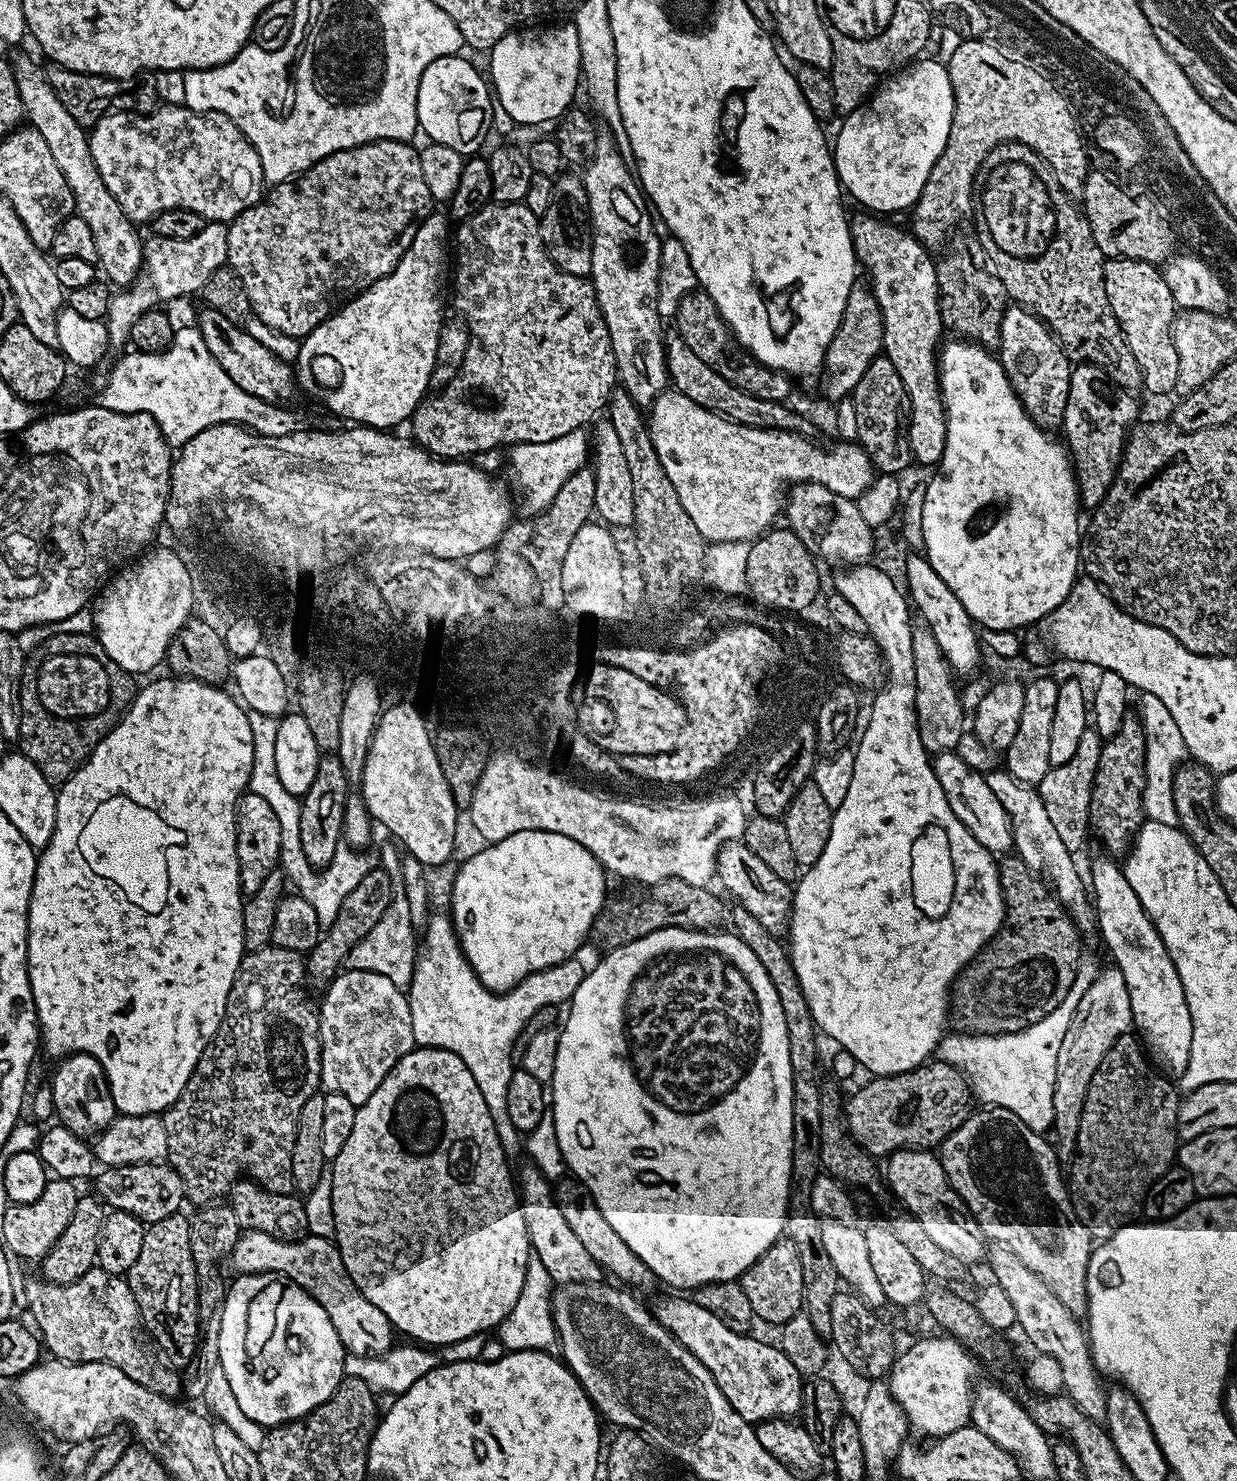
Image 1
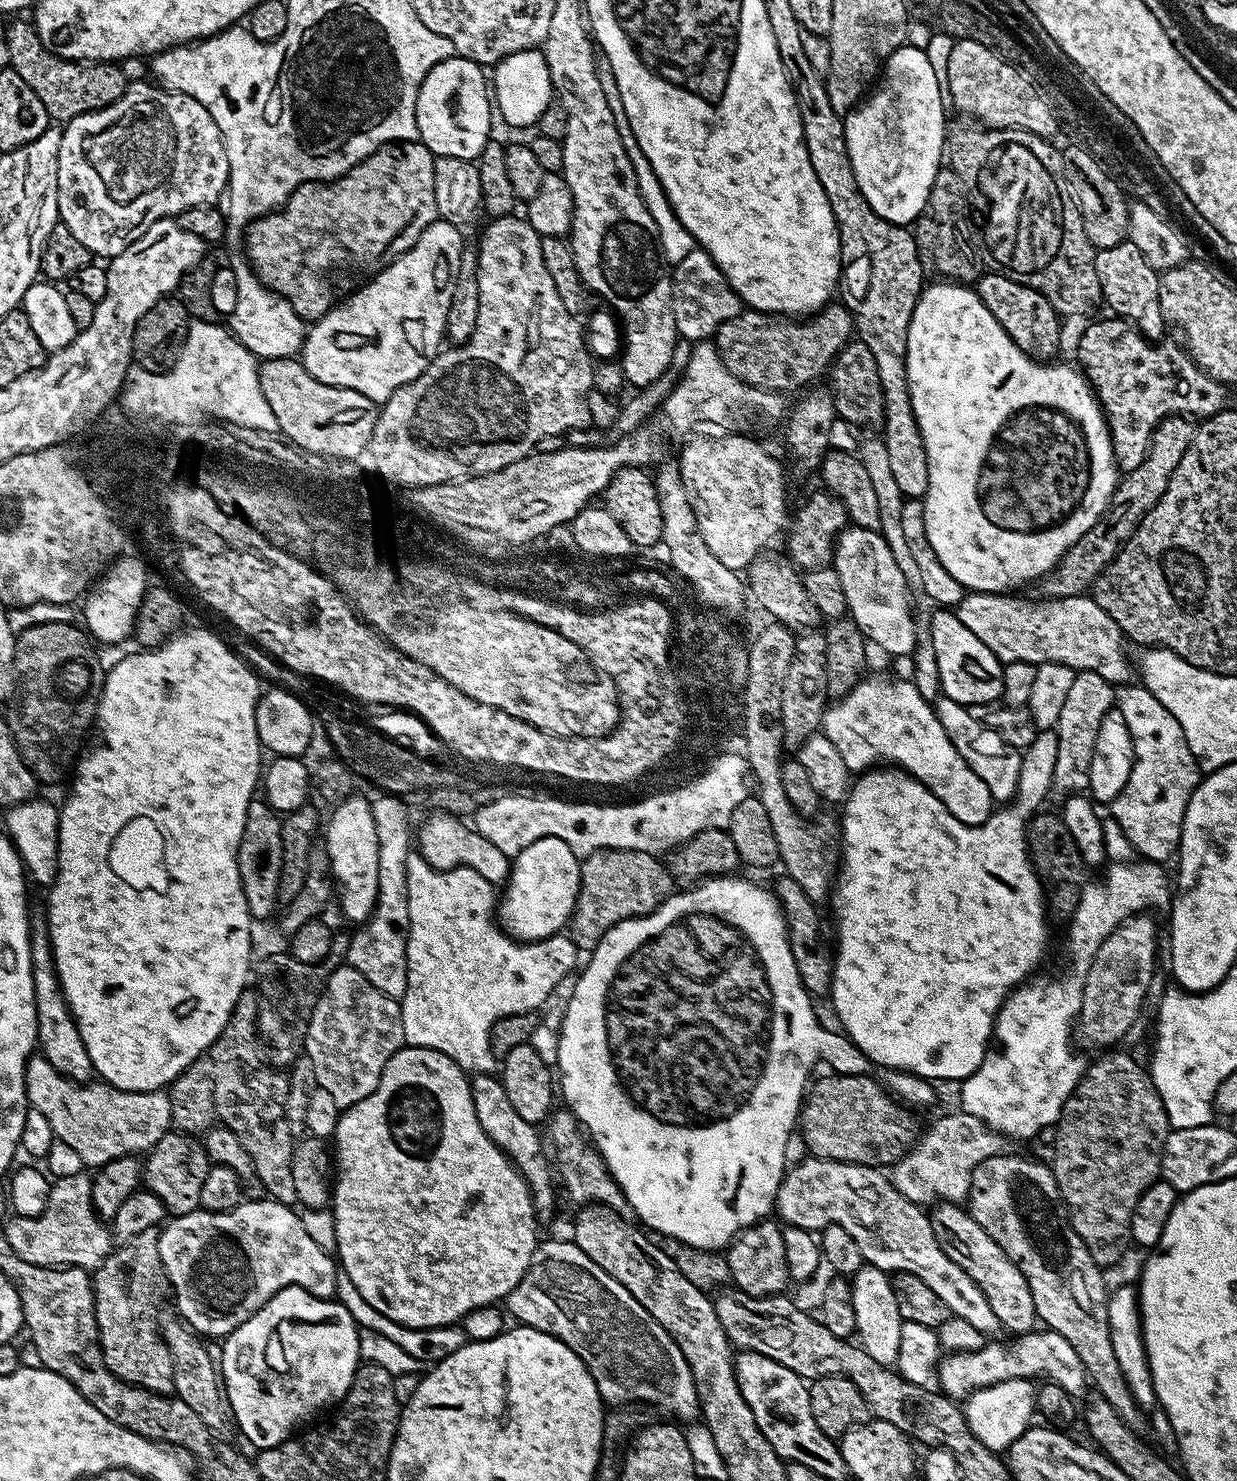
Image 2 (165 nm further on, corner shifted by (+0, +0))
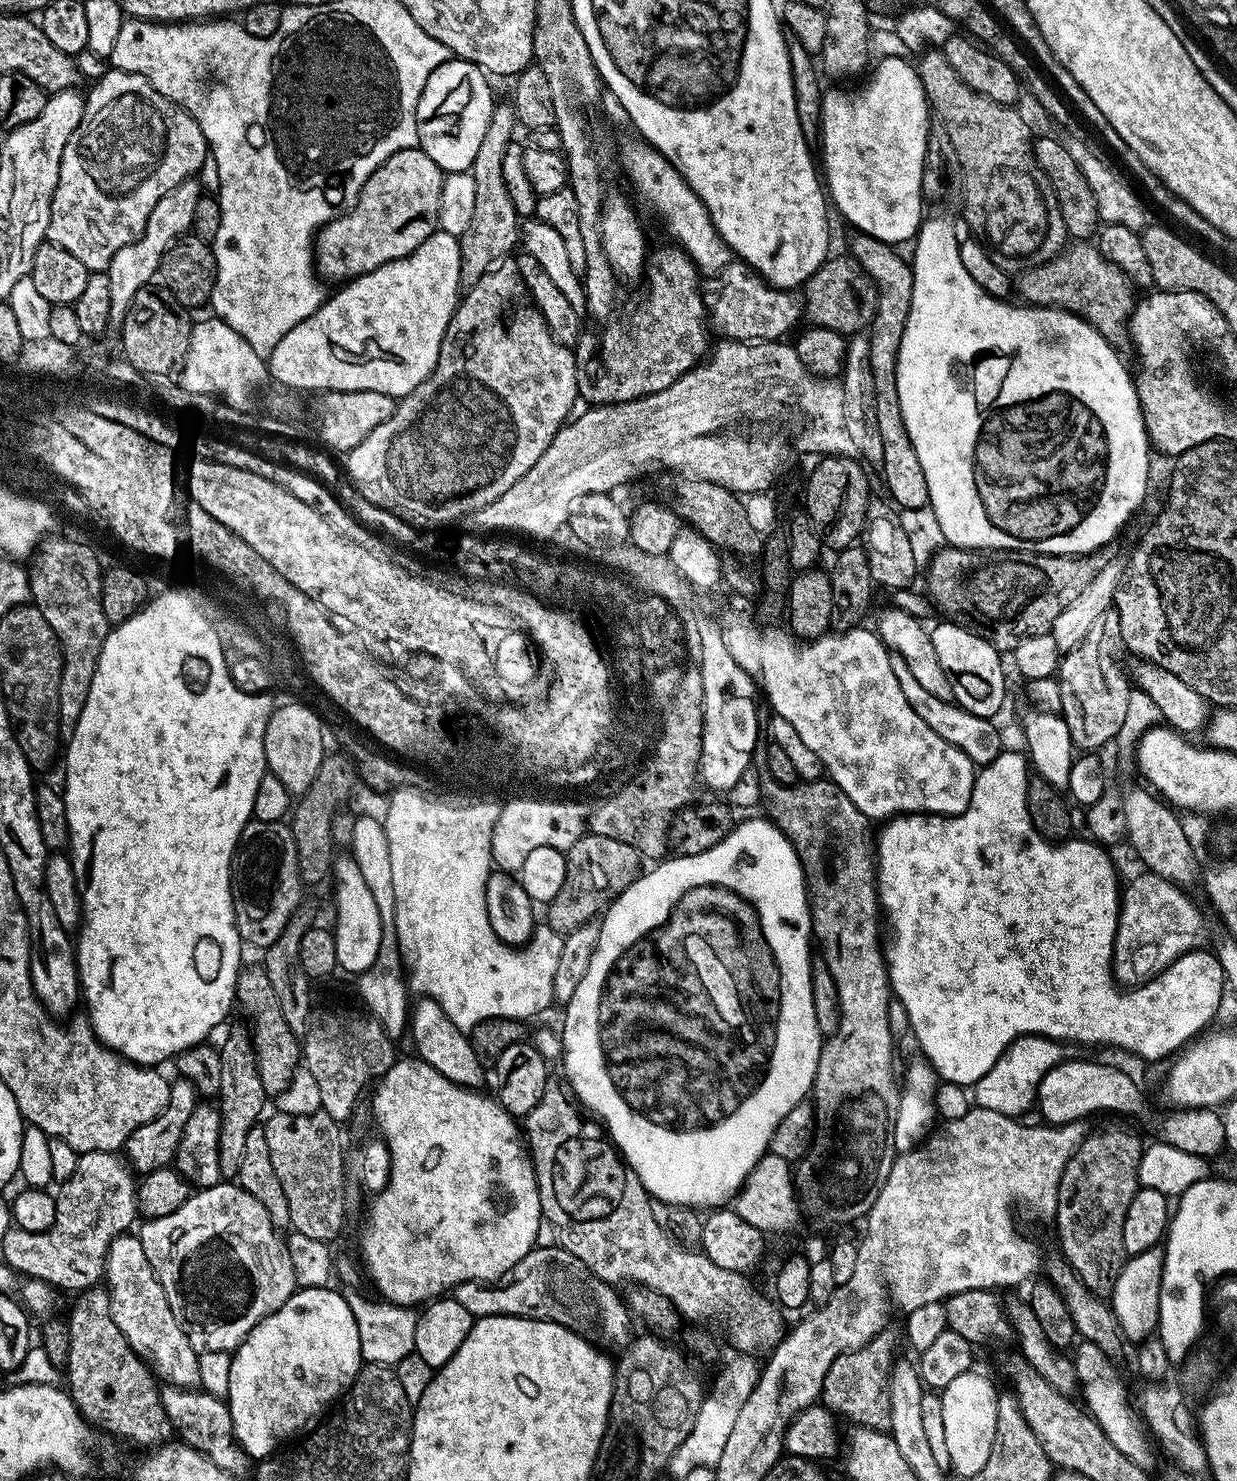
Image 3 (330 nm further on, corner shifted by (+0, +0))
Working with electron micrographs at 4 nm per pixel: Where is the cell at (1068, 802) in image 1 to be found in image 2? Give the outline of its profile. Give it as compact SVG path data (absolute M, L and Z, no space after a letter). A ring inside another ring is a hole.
M1077 672L1074 683L1062 705L1062 714L1058 714L1055 726L1058 738L1058 762L1054 762L1054 778L1052 788L1063 794L1080 794L1090 782L1090 758L1094 758L1098 726L1102 726L1102 718L1114 707L1114 686L1093 672Z

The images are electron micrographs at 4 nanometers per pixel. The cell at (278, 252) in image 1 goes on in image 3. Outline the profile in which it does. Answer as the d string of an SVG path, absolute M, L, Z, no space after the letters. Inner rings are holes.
M419 146L398 150L386 158L386 162L370 174L366 186L362 186L356 205L316 233L317 273L325 281L347 282L418 250L418 246L437 231L444 178L445 173Z

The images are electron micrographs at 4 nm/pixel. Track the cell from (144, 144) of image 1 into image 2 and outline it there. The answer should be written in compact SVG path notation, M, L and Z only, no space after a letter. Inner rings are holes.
M129 83L120 100L114 101L110 106L100 108L97 112L83 112L81 116L75 116L73 120L67 121L62 128L62 146L58 146L59 223L68 227L74 234L74 238L78 238L78 242L82 242L82 246L86 246L86 250L96 258L111 258L122 254L122 250L126 250L126 246L142 238L142 234L146 234L146 230L154 222L179 217L180 212L190 206L216 204L219 196L221 199L225 195L228 186L228 159L224 149L224 140L220 136L214 118L210 118L210 110L206 110L202 102L186 94L169 92L163 86L152 84Z

